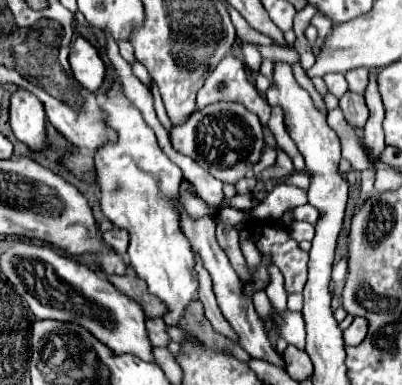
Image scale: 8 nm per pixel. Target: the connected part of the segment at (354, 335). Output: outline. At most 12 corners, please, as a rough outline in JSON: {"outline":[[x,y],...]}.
{"outline":[[355,317],[343,331],[345,345],[359,345],[367,335],[367,321]]}

